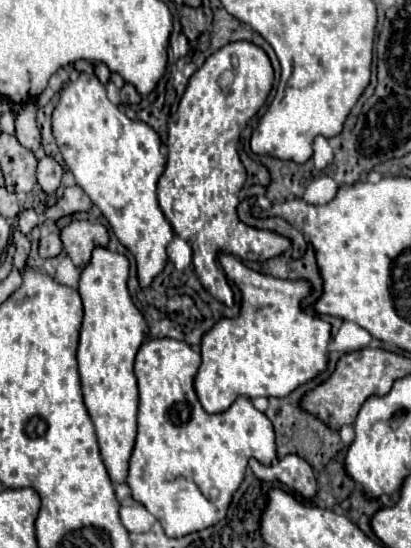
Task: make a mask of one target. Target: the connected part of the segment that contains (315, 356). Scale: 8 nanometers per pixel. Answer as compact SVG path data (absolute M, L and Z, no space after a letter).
M220 254L226 276L242 292L238 318L224 318L202 338L202 366L194 388L208 414L220 414L238 396L284 398L298 386L314 380L328 366L328 344L332 326L318 316L306 314L302 300L310 296L308 280L282 280L246 268L236 256Z

